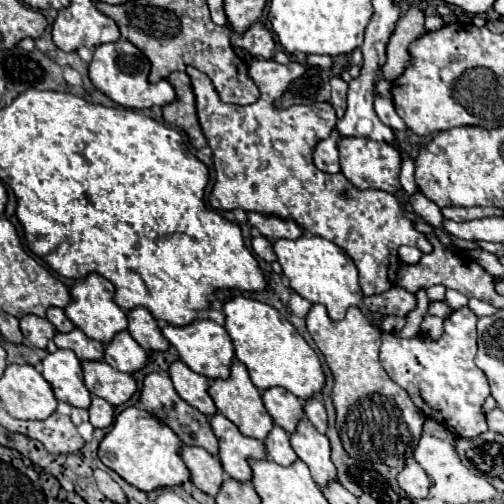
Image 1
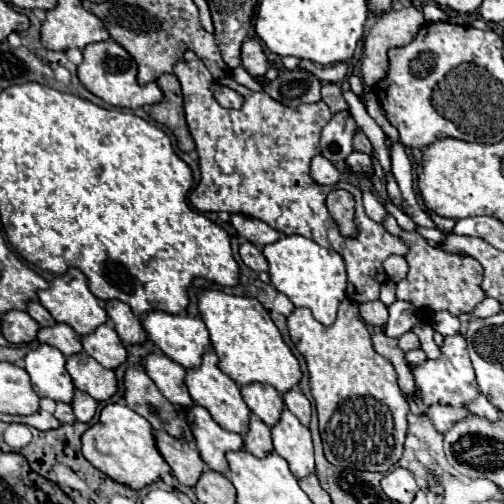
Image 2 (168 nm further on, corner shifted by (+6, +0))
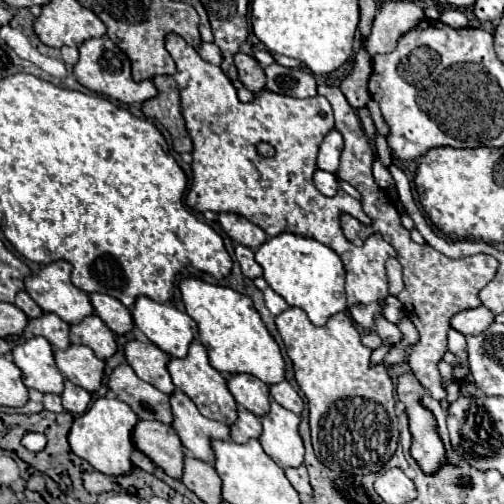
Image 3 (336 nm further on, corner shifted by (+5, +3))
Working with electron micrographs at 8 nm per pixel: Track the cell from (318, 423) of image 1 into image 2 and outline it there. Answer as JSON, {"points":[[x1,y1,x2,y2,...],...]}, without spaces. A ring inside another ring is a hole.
{"points":[[294,386,292,390,288,390,288,392,284,394,284,404,286,404,286,408,288,408,304,426,310,424,312,406,310,406,308,398,302,394,300,386]]}

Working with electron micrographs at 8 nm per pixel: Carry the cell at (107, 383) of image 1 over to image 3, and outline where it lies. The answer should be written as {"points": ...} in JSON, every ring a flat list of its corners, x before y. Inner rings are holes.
{"points":[[69,345,67,349,53,349,53,353,55,365,65,379,87,389,89,393,99,389,105,363,97,359,87,345]]}

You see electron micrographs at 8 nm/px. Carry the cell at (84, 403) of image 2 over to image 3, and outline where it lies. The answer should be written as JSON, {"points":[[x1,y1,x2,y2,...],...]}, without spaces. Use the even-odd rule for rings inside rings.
{"points":[[65,381,65,389,61,393,61,401,63,401,65,411,71,411,71,413,79,413,81,415,81,413,87,411,87,405,91,401,91,395,83,387,77,387,71,381]]}

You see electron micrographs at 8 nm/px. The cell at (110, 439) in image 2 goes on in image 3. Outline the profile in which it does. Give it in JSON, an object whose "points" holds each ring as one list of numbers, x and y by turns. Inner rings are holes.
{"points":[[99,397,81,417,77,417,71,425,71,431,67,435,71,451,85,459,93,469,105,473,105,475,125,475,133,469,131,463,131,451,135,451,131,441,131,431,137,425,139,417,131,411,131,407,119,399]]}

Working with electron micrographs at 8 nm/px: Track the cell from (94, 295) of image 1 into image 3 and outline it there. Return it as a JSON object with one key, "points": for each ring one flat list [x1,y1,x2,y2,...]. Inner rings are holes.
{"points":[[53,261,41,271,25,277,25,291,47,313,57,313,69,325,79,323,93,313,89,295,77,289,71,279,67,261]]}

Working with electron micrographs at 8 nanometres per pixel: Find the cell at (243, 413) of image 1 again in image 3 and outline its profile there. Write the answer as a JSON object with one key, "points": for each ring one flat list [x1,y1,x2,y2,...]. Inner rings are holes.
{"points":[[197,339,189,345,187,357,183,357,183,359,171,357,171,359,169,359,167,371,169,371,169,375,171,375,173,385,175,385,177,389,181,389,181,391,197,405,197,409,199,409,199,413,201,413,203,417,221,421,221,423,225,423,225,425,233,425,233,423,235,423,235,417,237,417,235,399,233,399,233,395,231,395,229,389,227,389,225,377,209,365,207,351,205,351,205,347,203,347]]}

